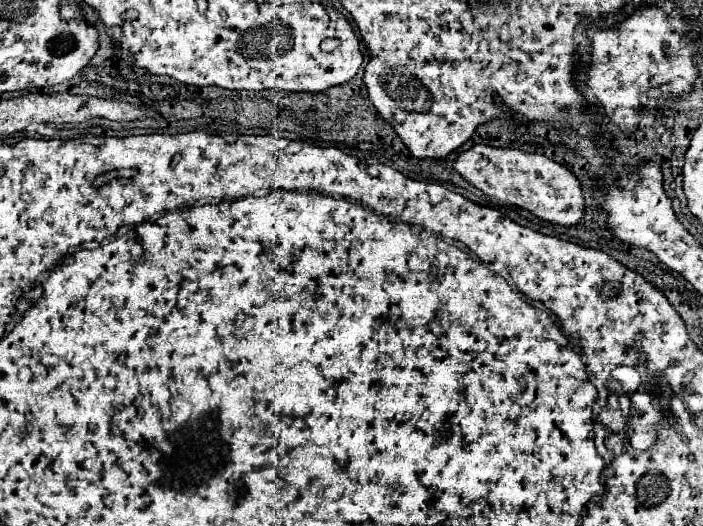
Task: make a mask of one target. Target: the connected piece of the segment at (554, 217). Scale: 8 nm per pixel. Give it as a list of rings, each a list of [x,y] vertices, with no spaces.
[[[474,145],[468,151],[460,153],[454,163],[454,169],[468,183],[482,189],[484,193],[498,197],[500,201],[506,201],[510,205],[528,209],[536,217],[550,223],[574,227],[582,221],[586,213],[582,185],[574,171],[544,155],[526,153],[518,149],[500,149],[490,145]]]

